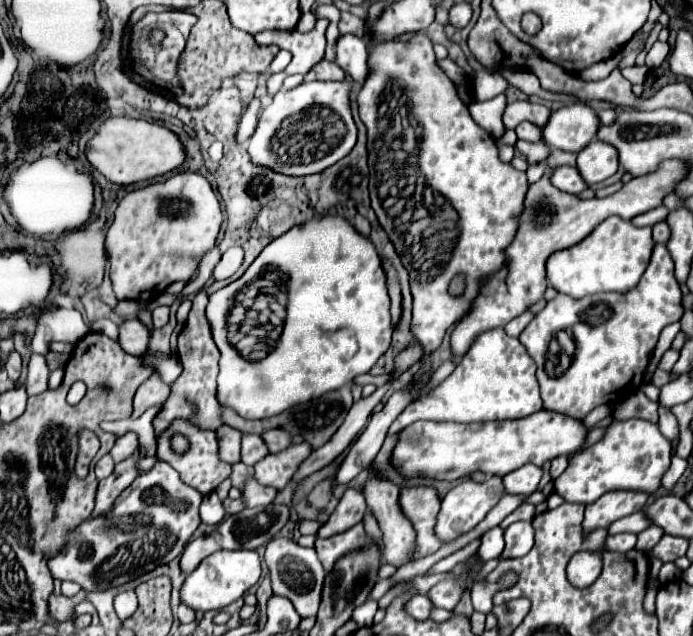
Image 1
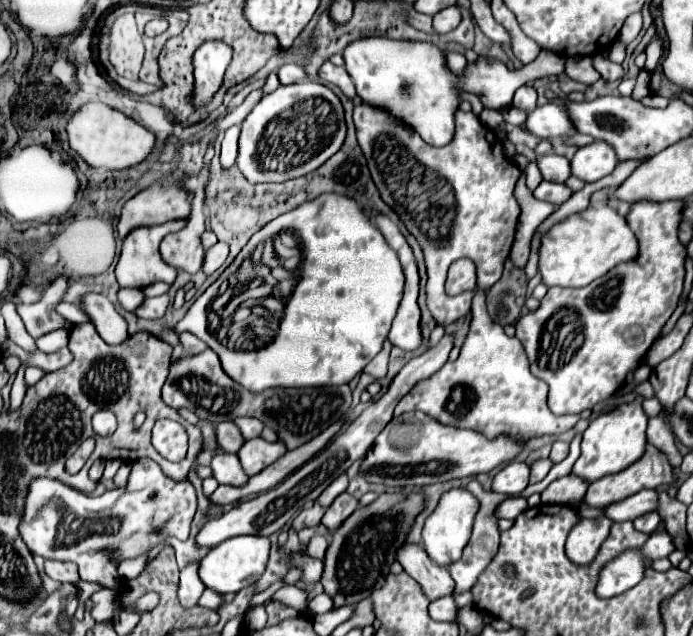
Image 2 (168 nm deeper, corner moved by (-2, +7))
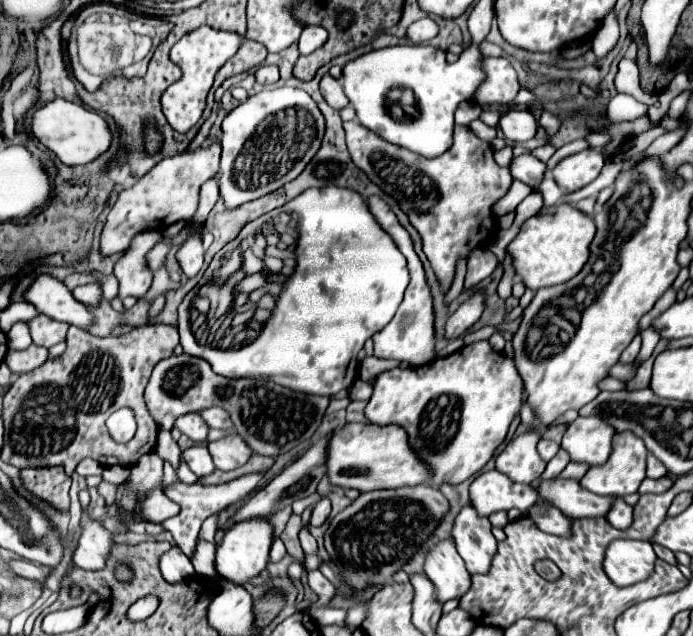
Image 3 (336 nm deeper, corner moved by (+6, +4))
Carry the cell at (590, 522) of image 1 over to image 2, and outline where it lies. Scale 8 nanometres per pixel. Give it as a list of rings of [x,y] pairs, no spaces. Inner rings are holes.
[[[646,443],[646,451],[644,451],[644,455],[638,461],[634,461],[632,465],[628,465],[620,473],[612,473],[608,477],[600,477],[600,479],[592,481],[590,487],[588,487],[588,491],[586,491],[584,501],[588,505],[592,505],[592,507],[602,509],[604,505],[616,503],[616,501],[620,501],[620,499],[624,499],[624,497],[628,497],[632,493],[638,493],[640,489],[656,489],[658,485],[664,485],[664,483],[672,485],[674,479],[676,479],[676,475],[672,471],[672,467],[668,465],[668,459],[664,457],[664,453],[660,453],[654,445]]]

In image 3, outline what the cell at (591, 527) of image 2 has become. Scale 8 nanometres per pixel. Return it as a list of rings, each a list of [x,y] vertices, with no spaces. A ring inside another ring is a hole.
[[[532,506],[528,516],[534,518],[536,526],[554,536],[572,536],[572,520],[564,516],[558,508],[540,508]]]

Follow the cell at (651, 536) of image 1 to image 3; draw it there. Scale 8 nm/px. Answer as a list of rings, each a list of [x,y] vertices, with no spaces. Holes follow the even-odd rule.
[[[618,498],[618,500],[614,502],[614,506],[612,506],[612,510],[608,512],[606,520],[608,520],[614,528],[618,528],[618,530],[626,530],[628,526],[632,526],[634,508],[628,506],[622,498]]]

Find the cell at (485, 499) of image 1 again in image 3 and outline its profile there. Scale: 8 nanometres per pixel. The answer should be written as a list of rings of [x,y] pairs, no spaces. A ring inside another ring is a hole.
[[[446,538],[426,552],[424,574],[436,586],[440,602],[460,598],[470,588],[470,574],[464,568],[464,560],[454,548],[454,540]]]

